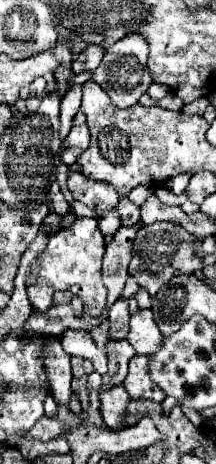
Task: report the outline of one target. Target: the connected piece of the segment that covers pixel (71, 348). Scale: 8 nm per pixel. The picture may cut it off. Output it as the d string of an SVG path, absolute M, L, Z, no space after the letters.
M66 329L62 335L60 335L60 341L62 341L62 347L68 355L82 355L84 359L90 359L94 369L104 375L108 371L108 359L106 355L96 347L94 339L90 337L88 331L74 331L74 329Z

